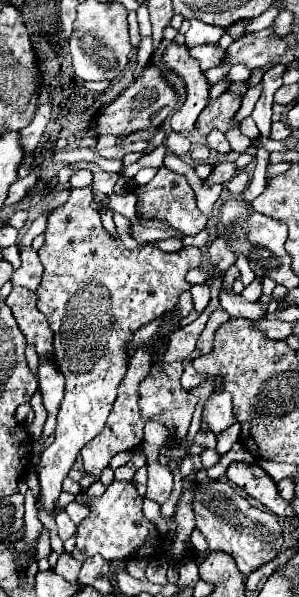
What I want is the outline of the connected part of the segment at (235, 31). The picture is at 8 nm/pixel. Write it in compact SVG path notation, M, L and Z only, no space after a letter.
M237 20L237 24L231 24L231 28L227 28L225 32L233 38L233 40L239 40L239 38L243 38L243 36L247 36L247 30L245 30L245 26L249 24L251 20Z

